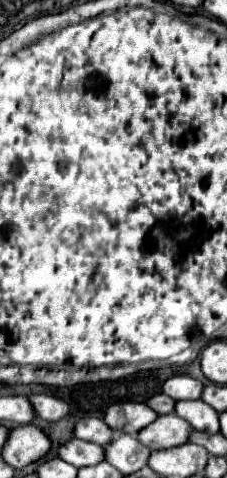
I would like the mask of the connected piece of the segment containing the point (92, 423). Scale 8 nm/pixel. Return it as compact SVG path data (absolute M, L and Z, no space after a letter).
M87 417L75 425L75 437L83 439L83 441L97 443L101 447L107 447L113 439L113 429L109 429L109 425L105 425L103 419Z

